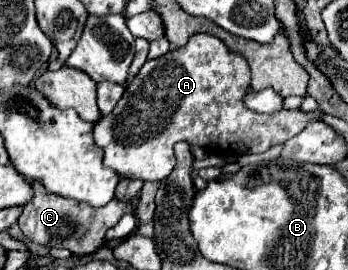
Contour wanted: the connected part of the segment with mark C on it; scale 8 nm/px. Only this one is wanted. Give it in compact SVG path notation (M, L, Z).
M32 184L34 186L34 200L24 206L18 226L22 234L36 244L44 244L50 248L68 248L72 254L90 254L96 248L102 246L104 234L108 228L112 228L120 216L130 208L130 204L118 204L118 200L110 200L110 204L102 208L90 208L88 204L78 204L74 200L66 200L62 196L54 196L42 188L42 184Z

